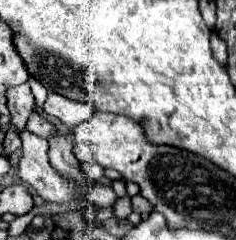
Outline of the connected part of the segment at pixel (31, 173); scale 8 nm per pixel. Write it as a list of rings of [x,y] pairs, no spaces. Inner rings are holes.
[[[17,130],[17,134],[21,138],[23,150],[23,156],[19,160],[19,178],[33,186],[45,202],[77,202],[77,194],[85,190],[85,186],[69,184],[61,174],[53,170],[47,158],[49,142],[31,134],[29,130]]]

